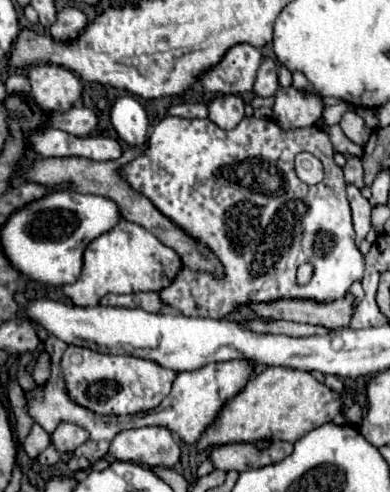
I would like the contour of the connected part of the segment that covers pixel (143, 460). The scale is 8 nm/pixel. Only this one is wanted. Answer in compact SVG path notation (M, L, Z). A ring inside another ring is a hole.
M139 427L121 431L109 453L121 461L141 463L145 467L175 467L181 459L175 435L165 427Z

